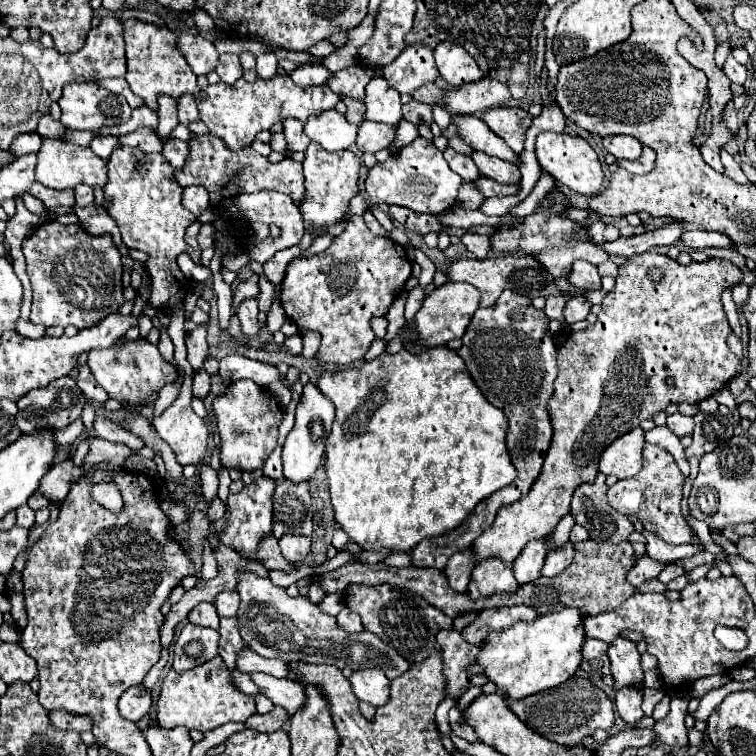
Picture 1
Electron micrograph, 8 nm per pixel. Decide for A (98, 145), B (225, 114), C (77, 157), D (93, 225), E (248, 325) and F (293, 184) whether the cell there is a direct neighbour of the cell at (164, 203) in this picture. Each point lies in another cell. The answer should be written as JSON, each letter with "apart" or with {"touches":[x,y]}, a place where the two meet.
{"A":{"touches":[112,152]},"B":"apart","C":{"touches":[107,174]},"D":{"touches":[116,225]},"E":"apart","F":{"touches":[176,180]}}

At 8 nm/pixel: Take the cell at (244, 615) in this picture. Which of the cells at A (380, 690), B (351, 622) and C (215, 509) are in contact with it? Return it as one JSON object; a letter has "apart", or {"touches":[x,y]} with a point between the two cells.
{"A":{"touches":[377,668]},"B":{"touches":[345,629]},"C":"apart"}

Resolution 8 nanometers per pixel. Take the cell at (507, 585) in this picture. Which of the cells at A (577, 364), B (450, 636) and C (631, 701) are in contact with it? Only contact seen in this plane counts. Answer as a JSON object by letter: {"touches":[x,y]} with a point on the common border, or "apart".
{"A":{"touches":[497,558]},"B":"apart","C":"apart"}

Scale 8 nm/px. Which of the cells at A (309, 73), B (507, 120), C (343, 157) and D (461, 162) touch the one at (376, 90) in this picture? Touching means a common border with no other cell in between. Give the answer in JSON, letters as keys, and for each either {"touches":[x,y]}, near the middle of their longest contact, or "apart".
{"A":"apart","B":"apart","C":"apart","D":"apart"}

